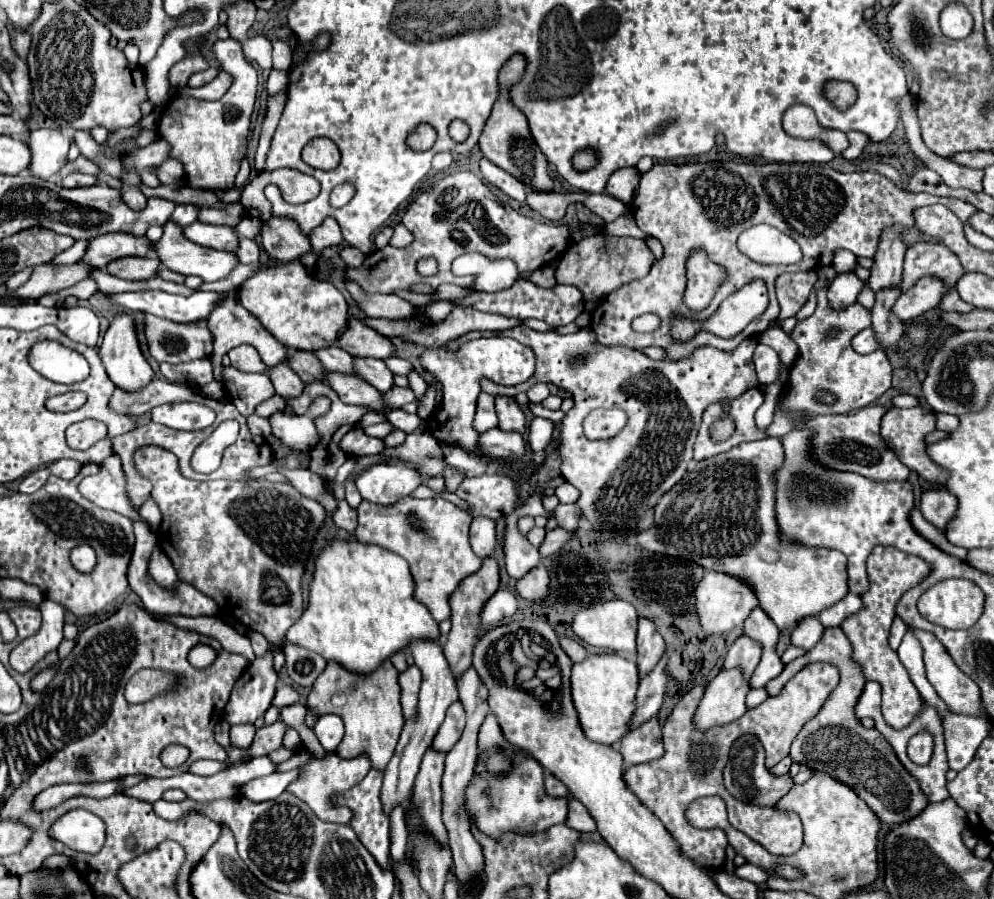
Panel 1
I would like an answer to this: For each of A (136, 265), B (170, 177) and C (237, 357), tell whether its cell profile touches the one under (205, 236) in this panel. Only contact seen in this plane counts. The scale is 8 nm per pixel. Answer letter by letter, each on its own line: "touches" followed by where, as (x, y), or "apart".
A: apart
B: apart
C: apart

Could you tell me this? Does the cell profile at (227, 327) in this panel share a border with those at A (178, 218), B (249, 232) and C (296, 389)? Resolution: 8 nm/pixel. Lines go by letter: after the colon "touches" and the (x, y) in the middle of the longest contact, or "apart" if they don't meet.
A: apart
B: apart
C: touches (278, 365)

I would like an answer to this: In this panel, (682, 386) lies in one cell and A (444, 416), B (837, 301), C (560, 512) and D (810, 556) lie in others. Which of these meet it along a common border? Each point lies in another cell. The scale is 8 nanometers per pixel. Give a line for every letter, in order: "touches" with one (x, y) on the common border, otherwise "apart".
A: touches (515, 384)
B: apart
C: touches (580, 511)
D: touches (672, 487)

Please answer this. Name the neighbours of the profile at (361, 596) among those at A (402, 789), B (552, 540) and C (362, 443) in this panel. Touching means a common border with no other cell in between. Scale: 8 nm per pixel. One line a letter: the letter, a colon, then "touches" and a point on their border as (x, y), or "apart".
A: touches (422, 638)
B: apart
C: apart

